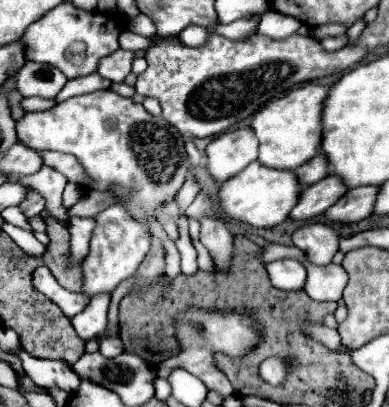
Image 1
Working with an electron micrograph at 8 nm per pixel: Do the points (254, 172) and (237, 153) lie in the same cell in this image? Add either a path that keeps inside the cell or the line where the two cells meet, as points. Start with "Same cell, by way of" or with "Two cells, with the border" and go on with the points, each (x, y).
Two cells, with the border (220, 183), (229, 180), (238, 172), (244, 170), (250, 162), (257, 161)

